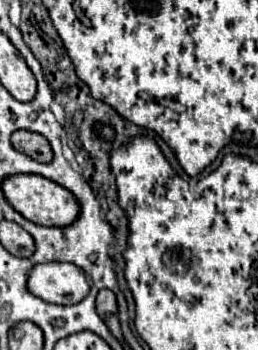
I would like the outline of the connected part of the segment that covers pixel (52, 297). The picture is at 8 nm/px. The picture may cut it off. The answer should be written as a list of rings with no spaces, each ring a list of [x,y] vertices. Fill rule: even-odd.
[[[44,263],[30,271],[28,289],[48,303],[74,305],[90,293],[90,283],[74,263]]]

